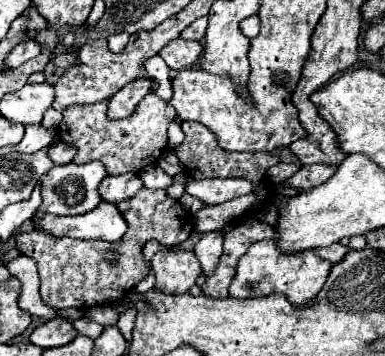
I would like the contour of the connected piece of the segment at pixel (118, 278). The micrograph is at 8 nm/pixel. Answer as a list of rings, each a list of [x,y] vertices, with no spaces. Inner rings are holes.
[[[144,188],[132,198],[116,202],[116,208],[120,210],[122,218],[128,224],[128,230],[120,242],[54,238],[40,230],[24,232],[16,238],[16,250],[22,256],[34,258],[38,264],[38,276],[42,282],[40,294],[44,304],[58,310],[58,308],[90,308],[96,304],[114,302],[148,276],[150,268],[142,254],[146,242],[156,240],[160,242],[160,246],[178,246],[194,232],[192,214],[178,200],[172,200],[166,194],[166,190]],[[104,252],[116,252],[118,262],[112,265],[106,262],[103,258]]]

